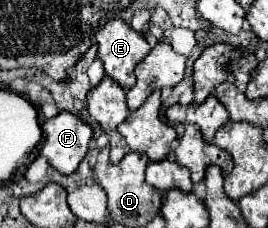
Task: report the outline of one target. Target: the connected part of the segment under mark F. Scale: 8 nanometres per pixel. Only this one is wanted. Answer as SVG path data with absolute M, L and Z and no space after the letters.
M60 111L56 117L42 125L44 141L40 155L62 175L70 175L78 169L88 151L92 129L68 111Z

